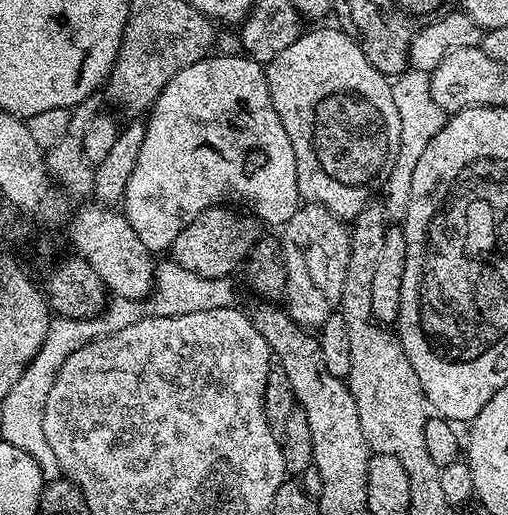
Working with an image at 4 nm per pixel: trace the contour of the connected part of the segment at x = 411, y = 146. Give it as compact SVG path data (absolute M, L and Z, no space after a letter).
M411 68L404 71L392 82L392 95L394 105L398 108L398 120L402 124L400 147L398 148L398 160L394 160L394 168L390 172L386 189L382 195L384 212L389 219L403 219L410 204L410 188L414 184L414 167L418 165L418 159L422 152L426 152L426 144L439 130L444 127L446 112L434 104L430 96L429 75L422 70Z

